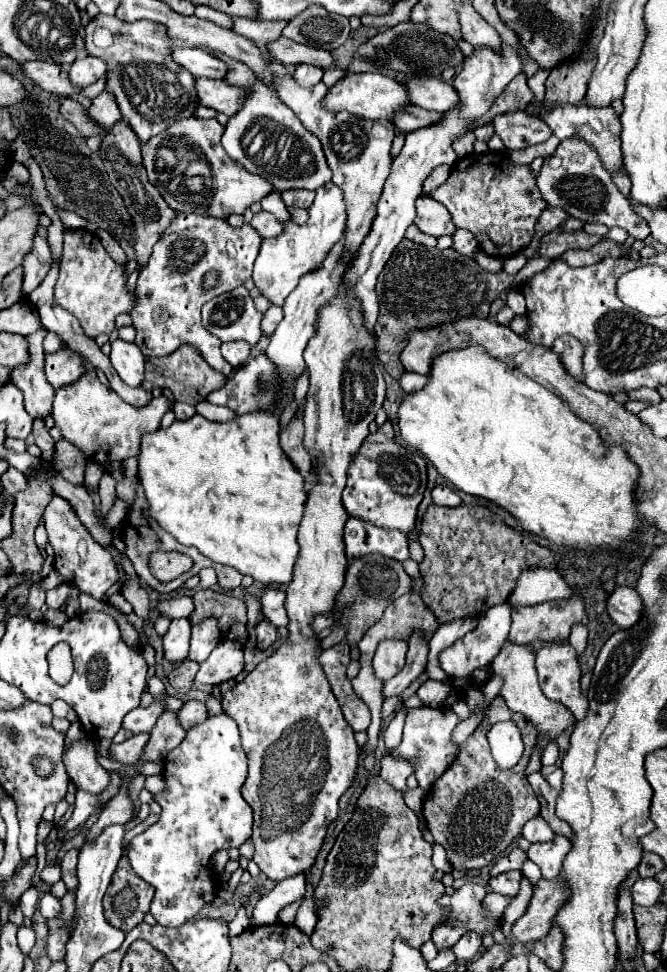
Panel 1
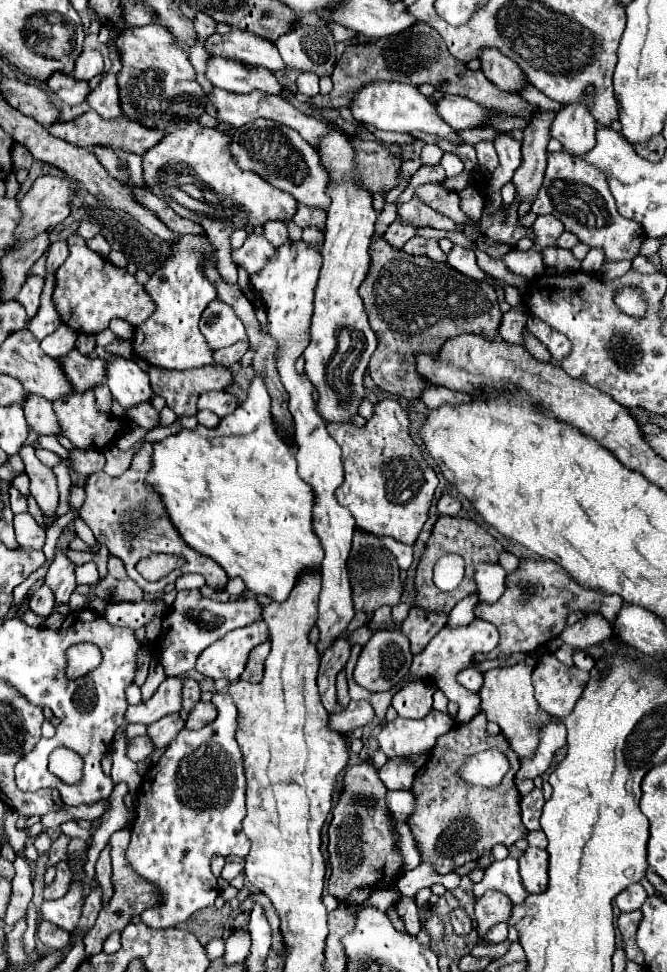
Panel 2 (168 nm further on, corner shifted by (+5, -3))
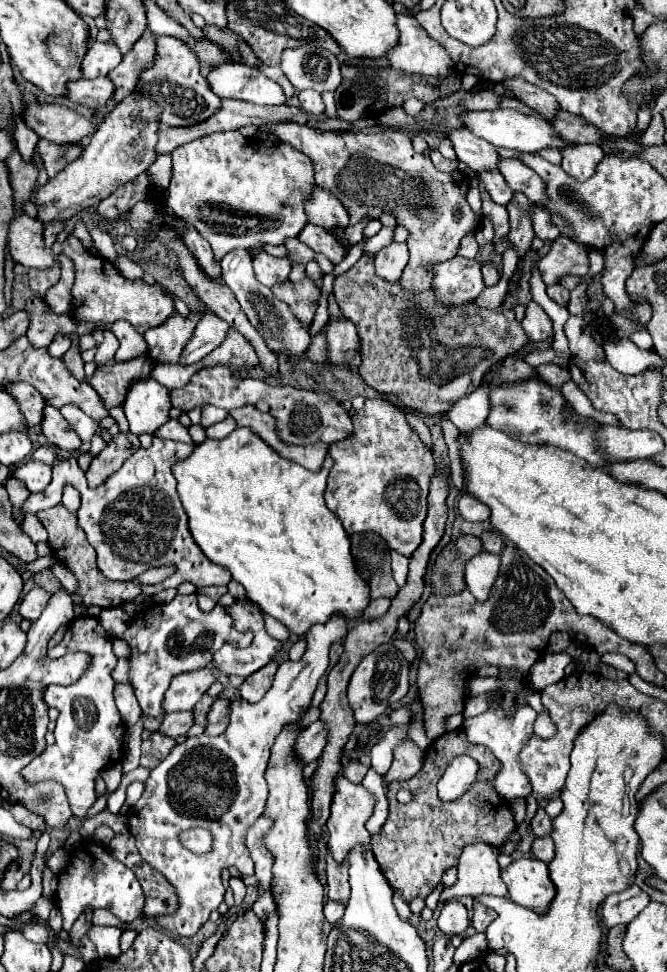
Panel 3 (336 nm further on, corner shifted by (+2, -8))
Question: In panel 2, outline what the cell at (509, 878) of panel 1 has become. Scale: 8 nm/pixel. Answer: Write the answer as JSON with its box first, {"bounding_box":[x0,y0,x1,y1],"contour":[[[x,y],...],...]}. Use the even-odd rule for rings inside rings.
{"bounding_box":[474,889,512,937],"contour":[[[496,889],[486,891],[474,905],[476,909],[476,921],[478,921],[478,935],[486,937],[488,931],[496,925],[502,923],[510,917],[510,907],[512,907],[512,899]]]}

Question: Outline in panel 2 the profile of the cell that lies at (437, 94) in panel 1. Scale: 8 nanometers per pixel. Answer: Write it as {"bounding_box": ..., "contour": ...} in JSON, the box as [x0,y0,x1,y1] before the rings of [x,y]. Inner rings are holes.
{"bounding_box":[434,95,486,131],"contour":[[[446,95],[434,103],[438,115],[456,131],[486,125],[486,109],[466,97]]]}

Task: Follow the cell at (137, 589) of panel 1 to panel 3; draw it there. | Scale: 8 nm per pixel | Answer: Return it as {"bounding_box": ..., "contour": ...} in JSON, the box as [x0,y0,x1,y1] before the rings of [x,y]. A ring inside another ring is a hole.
{"bounding_box":[37,504,141,608],"contour":[[[57,504],[53,508],[37,512],[37,518],[41,520],[41,524],[45,526],[47,534],[49,534],[49,548],[53,552],[53,556],[57,558],[57,562],[61,562],[63,566],[67,566],[75,578],[77,578],[77,592],[83,598],[85,606],[99,606],[99,608],[113,608],[113,606],[121,606],[131,602],[135,596],[141,594],[141,588],[137,586],[137,582],[113,582],[109,578],[105,578],[97,564],[95,564],[95,550],[93,546],[87,542],[85,532],[77,526],[77,516],[73,512],[67,512],[67,508],[63,504]]]}

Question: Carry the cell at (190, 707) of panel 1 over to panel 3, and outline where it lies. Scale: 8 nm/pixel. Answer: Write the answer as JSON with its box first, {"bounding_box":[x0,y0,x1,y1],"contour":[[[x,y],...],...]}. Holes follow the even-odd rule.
{"bounding_box":[205,698,229,736],"contour":[[[217,698],[209,710],[209,724],[205,728],[207,736],[219,736],[221,732],[225,732],[227,724],[229,724],[229,700],[225,698]]]}

